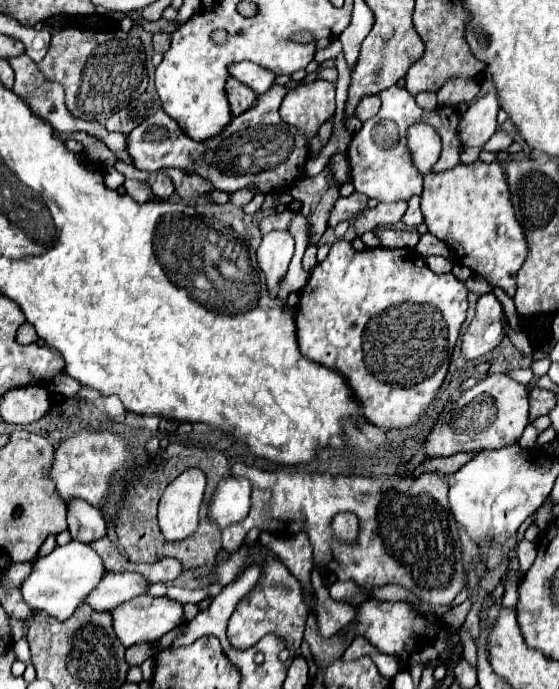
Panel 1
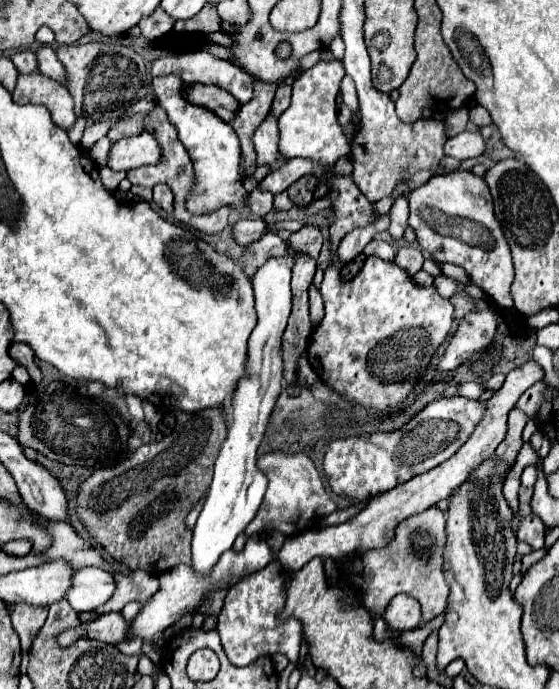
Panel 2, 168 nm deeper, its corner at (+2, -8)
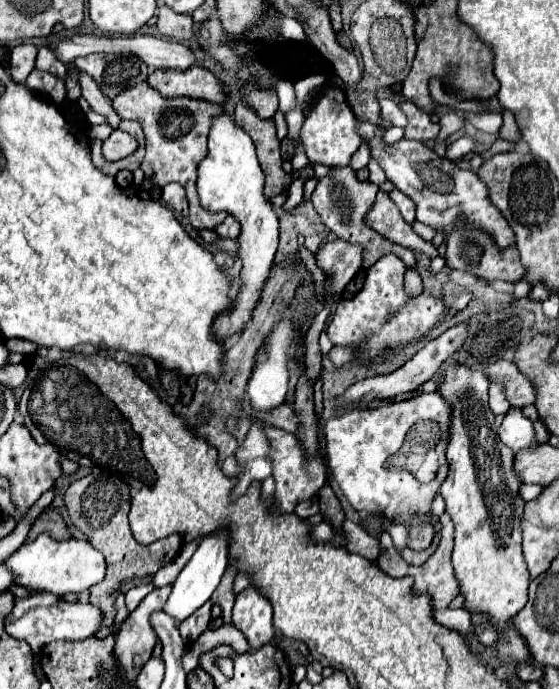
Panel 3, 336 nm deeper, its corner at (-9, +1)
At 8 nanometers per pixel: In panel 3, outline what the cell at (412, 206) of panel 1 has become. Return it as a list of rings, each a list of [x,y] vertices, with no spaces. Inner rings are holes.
[[[393,189],[389,195],[391,195],[391,199],[397,203],[403,219],[407,219],[407,223],[413,225],[413,221],[415,221],[415,203],[413,203],[403,191],[399,191],[399,189]]]

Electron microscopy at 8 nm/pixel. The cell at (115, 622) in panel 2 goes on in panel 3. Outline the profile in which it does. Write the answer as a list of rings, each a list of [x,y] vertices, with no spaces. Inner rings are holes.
[[[37,593],[27,599],[17,599],[15,609],[11,611],[11,617],[7,619],[7,633],[27,641],[31,649],[37,653],[43,645],[49,645],[51,641],[59,641],[59,639],[81,641],[81,639],[93,637],[103,625],[105,625],[105,615],[95,605],[65,603],[57,595]]]

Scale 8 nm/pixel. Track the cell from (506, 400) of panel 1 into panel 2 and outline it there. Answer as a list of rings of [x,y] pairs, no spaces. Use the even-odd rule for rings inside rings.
[[[462,396],[438,398],[428,402],[410,422],[392,432],[374,432],[370,436],[348,436],[328,442],[324,454],[324,472],[334,494],[350,498],[352,504],[362,504],[398,484],[424,474],[450,456],[468,440],[480,418],[484,416],[484,402]]]

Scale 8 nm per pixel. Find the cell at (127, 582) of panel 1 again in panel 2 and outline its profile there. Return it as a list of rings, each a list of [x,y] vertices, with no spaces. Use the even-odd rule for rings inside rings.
[[[80,568],[72,574],[72,590],[66,600],[76,612],[90,612],[104,604],[114,592],[114,578],[102,568]]]

